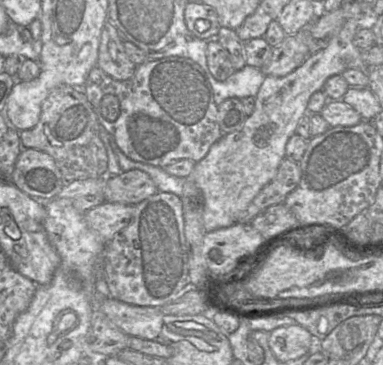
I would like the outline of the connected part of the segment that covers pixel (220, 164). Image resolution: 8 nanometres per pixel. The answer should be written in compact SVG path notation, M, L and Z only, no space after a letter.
M347 20L334 35L328 46L310 55L291 73L283 77L266 75L255 96L255 108L242 127L223 134L209 149L206 156L196 162L191 177L204 199L203 227L205 232L238 223L241 214L255 196L273 180L282 160L286 157L286 144L296 133L300 119L308 112L307 105L313 93L323 88L325 81L347 69L365 69L361 50L354 44L359 20Z

